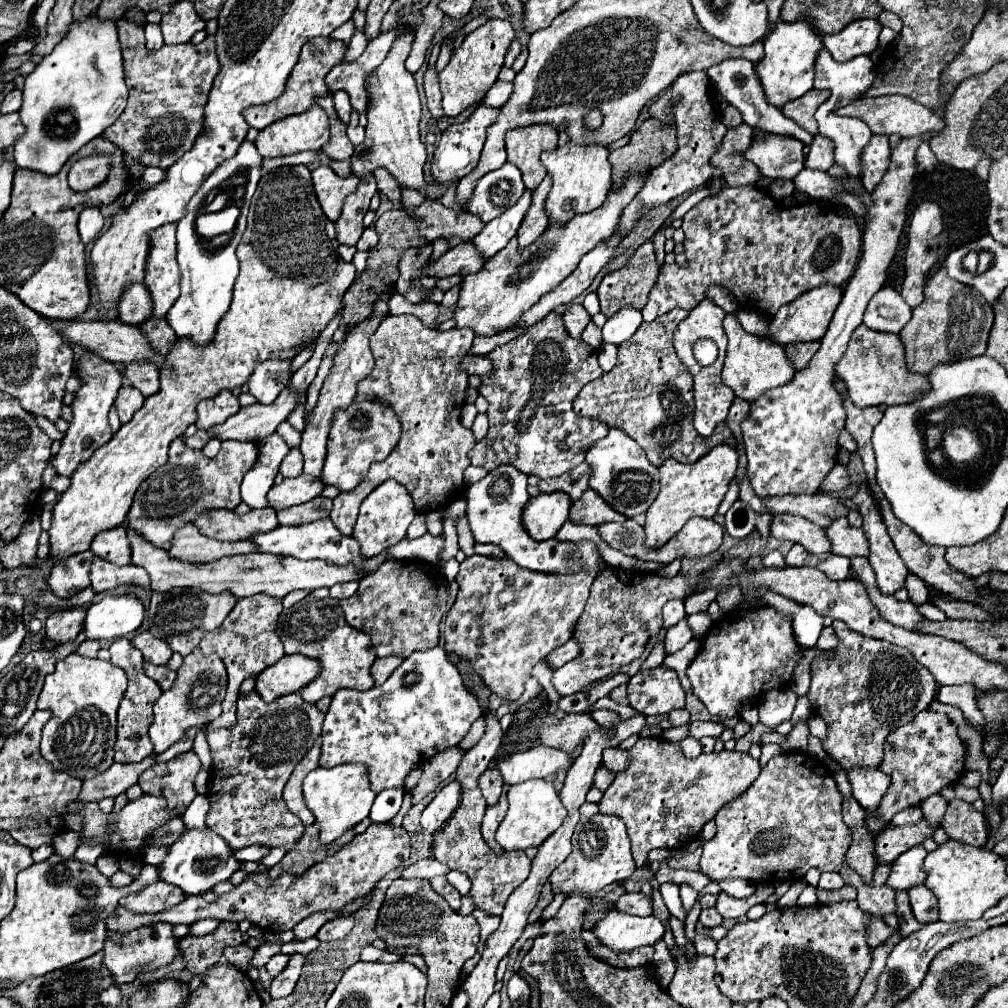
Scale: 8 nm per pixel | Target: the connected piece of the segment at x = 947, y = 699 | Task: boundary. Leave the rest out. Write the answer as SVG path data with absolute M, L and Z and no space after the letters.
M965 684L965 686L941 686L937 692L937 700L961 708L967 722L973 728L985 728L985 720L983 720L979 708L975 706L975 688L971 684Z

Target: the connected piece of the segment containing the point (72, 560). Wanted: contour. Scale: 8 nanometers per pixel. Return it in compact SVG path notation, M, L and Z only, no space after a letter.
M79 552L69 558L61 558L53 564L49 576L49 588L57 598L71 598L79 590L89 586L89 570L91 570L93 554Z

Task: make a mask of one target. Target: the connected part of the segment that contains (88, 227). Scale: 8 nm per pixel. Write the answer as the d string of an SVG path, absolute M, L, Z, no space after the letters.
M97 206L83 208L83 212L79 214L79 234L81 234L83 244L95 240L95 236L101 232L103 224L105 224L105 218L101 216Z

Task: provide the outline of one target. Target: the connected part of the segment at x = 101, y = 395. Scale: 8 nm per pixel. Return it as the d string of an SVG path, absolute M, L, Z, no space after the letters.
M85 352L85 356L79 360L77 374L83 380L83 386L77 390L75 400L71 404L73 420L69 424L69 430L67 430L67 434L61 442L61 448L55 456L55 462L53 462L59 476L65 476L65 472L75 472L81 462L91 458L97 448L105 446L111 440L113 430L109 426L107 412L109 412L109 408L111 408L121 384L123 384L121 372L111 362L99 358L97 354L91 354L91 352Z

